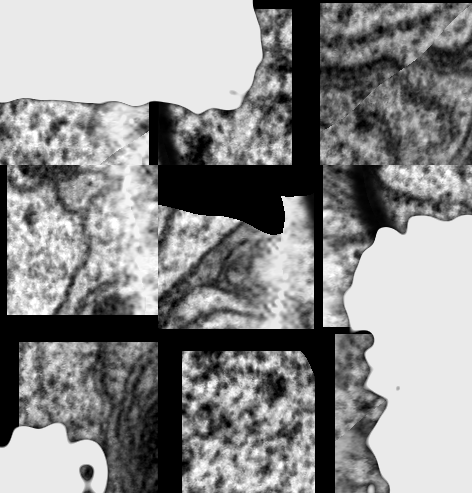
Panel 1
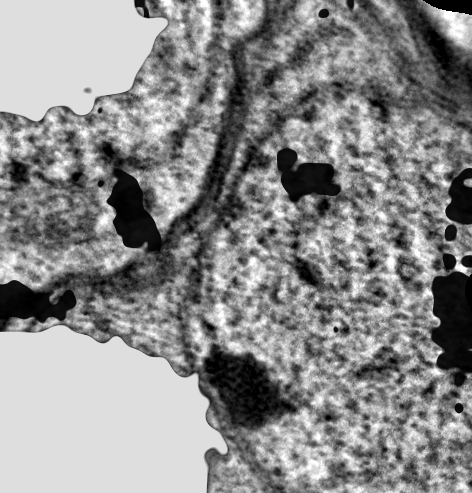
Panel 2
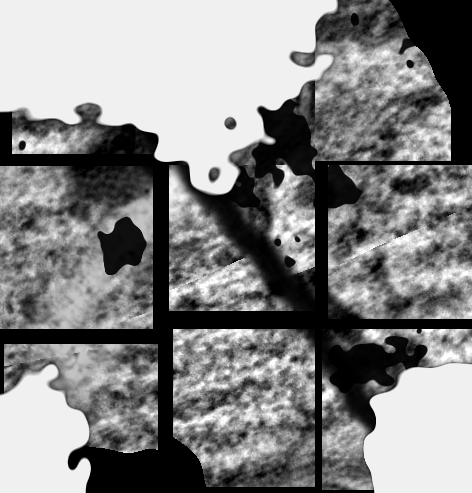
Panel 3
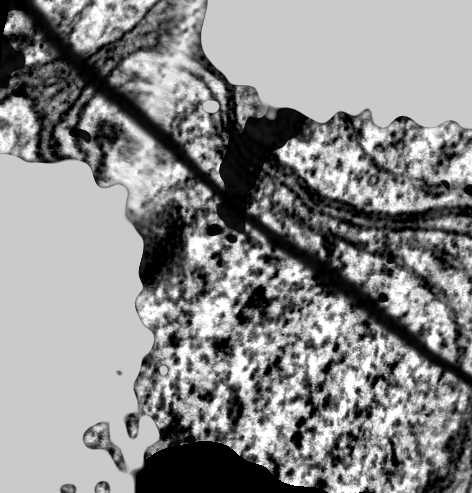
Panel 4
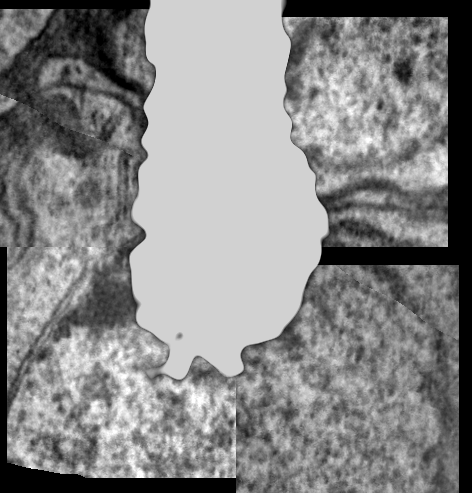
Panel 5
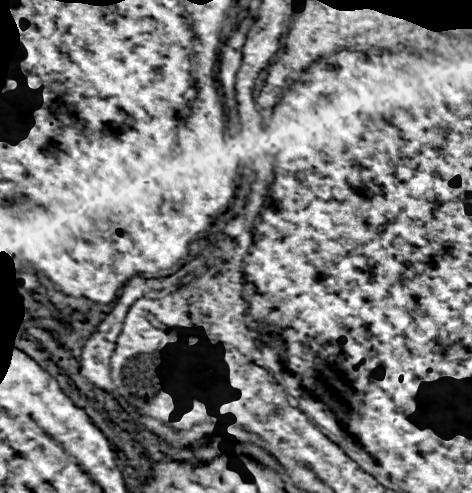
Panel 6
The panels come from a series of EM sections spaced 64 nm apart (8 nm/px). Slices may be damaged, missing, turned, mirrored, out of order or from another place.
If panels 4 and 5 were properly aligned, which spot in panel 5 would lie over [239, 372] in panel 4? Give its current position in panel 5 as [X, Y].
[222, 402]

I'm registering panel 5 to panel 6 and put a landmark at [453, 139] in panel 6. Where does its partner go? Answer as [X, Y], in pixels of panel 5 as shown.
[354, 420]

